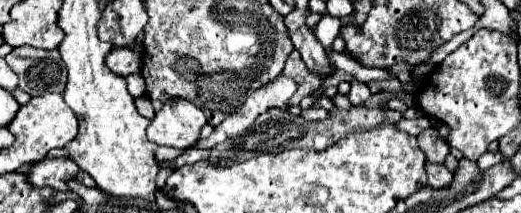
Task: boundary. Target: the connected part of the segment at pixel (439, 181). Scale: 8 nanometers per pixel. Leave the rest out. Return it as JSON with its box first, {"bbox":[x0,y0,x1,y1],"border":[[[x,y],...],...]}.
{"bbox":[426,162,452,188],"border":[[[426,162],[426,172],[428,172],[428,186],[432,188],[446,188],[452,182],[452,172],[446,170],[444,164]]]}

